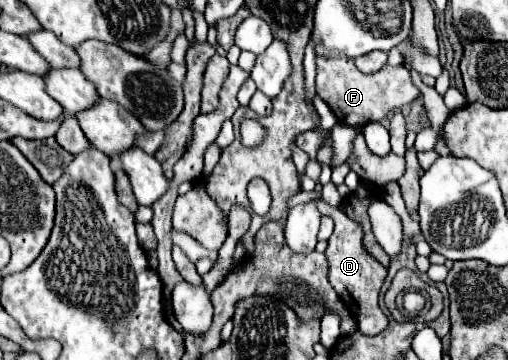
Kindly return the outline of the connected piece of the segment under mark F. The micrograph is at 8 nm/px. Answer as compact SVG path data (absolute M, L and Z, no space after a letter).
M317 58L317 94L329 104L329 108L337 116L337 122L345 126L365 126L367 122L385 118L399 106L411 104L419 96L419 90L413 86L411 74L403 64L385 66L375 74L363 74L349 58Z

